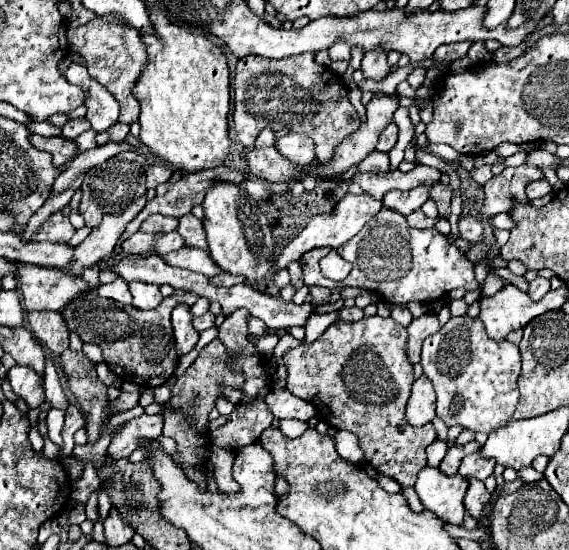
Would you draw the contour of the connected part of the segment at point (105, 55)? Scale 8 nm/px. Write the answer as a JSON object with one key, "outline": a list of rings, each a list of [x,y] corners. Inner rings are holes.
{"outline":[[[96,18],[84,26],[68,28],[66,38],[68,38],[70,48],[86,60],[90,76],[96,82],[100,82],[120,104],[120,108],[122,108],[120,122],[122,124],[138,122],[140,102],[136,100],[132,88],[148,64],[148,54],[146,54],[144,42],[138,36],[138,32],[130,32],[130,28],[122,28],[122,24],[118,24],[118,20]]]}

